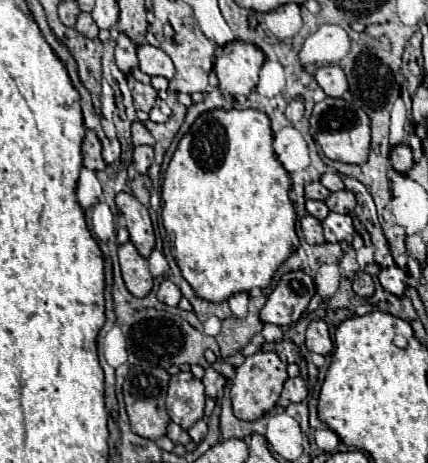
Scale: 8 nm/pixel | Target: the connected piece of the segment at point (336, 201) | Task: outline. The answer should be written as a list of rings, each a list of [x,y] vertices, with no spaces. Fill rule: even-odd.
[[[339,190],[339,192],[331,192],[331,196],[325,200],[327,208],[331,212],[339,212],[339,214],[351,214],[357,200],[349,190]]]

